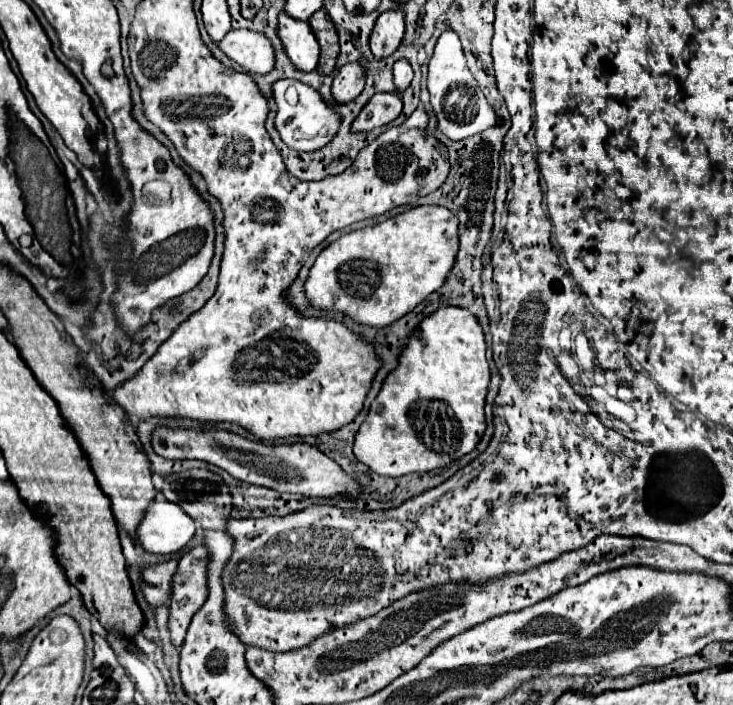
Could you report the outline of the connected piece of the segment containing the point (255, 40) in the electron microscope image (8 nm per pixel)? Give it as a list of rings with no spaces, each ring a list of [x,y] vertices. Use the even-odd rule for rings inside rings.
[[[232,29],[218,45],[230,59],[250,73],[268,73],[274,67],[274,47],[264,33]]]

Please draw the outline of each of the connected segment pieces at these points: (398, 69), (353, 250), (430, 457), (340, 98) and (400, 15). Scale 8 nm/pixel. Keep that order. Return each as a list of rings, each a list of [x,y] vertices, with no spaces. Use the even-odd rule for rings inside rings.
[[[398,59],[394,63],[394,83],[398,89],[406,89],[410,85],[414,77],[414,71],[412,71],[412,65],[408,59]]]
[[[420,205],[398,213],[372,227],[362,227],[342,235],[330,243],[316,259],[306,281],[306,297],[314,307],[340,311],[354,321],[370,327],[386,327],[396,319],[410,313],[430,293],[438,291],[450,269],[454,267],[458,253],[458,217],[442,205]]]
[[[442,307],[436,313],[432,313],[430,317],[426,317],[420,323],[420,329],[410,335],[408,345],[404,347],[402,355],[400,355],[400,365],[386,377],[376,401],[372,401],[370,405],[370,415],[364,419],[364,423],[360,425],[358,433],[356,433],[356,443],[354,443],[354,455],[368,465],[374,473],[384,475],[384,477],[402,477],[408,473],[424,473],[424,471],[434,471],[438,467],[446,467],[452,461],[464,457],[466,453],[470,453],[478,441],[482,439],[484,431],[486,431],[486,417],[484,417],[484,403],[486,403],[486,393],[488,393],[488,385],[490,385],[490,369],[488,369],[488,361],[486,361],[486,341],[484,341],[484,333],[482,327],[478,323],[478,319],[462,307]]]
[[[346,63],[332,83],[332,93],[338,103],[348,103],[362,93],[364,83],[366,83],[366,69],[360,63]]]
[[[402,9],[384,11],[376,19],[370,37],[370,49],[374,51],[374,55],[378,55],[378,59],[392,55],[398,49],[402,35],[404,35],[404,11]]]

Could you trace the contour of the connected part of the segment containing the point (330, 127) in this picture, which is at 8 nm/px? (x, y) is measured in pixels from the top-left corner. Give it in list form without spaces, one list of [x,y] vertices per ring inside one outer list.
[[[280,79],[274,83],[274,99],[278,103],[276,113],[276,129],[282,141],[296,151],[318,151],[326,147],[332,137],[338,133],[340,115],[322,99],[320,91],[314,87],[296,81],[296,79]]]

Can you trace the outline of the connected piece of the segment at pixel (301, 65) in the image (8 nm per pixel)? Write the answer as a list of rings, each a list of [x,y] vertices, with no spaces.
[[[280,11],[278,35],[284,43],[288,57],[300,71],[316,69],[318,57],[320,57],[320,47],[318,47],[316,35],[308,21],[292,19],[290,15],[286,15],[286,11]]]

